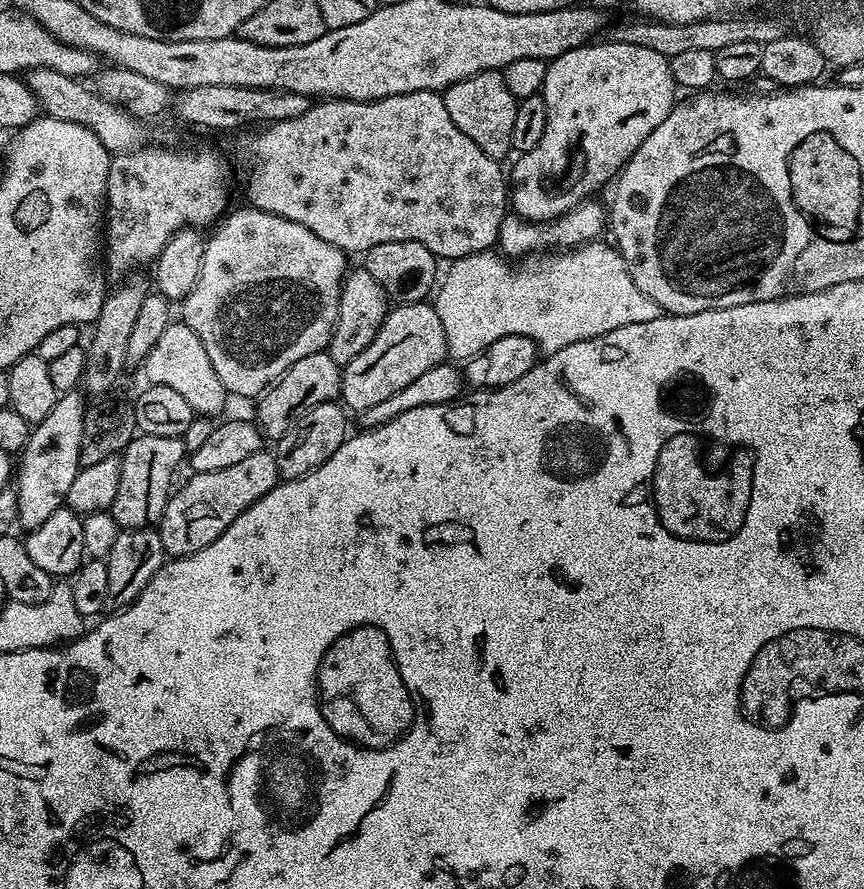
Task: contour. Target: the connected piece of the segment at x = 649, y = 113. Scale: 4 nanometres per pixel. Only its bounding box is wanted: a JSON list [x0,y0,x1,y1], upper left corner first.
[510,42,678,222]

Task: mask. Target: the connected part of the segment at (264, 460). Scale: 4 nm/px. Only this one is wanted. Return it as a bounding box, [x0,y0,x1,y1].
[158,450,282,558]

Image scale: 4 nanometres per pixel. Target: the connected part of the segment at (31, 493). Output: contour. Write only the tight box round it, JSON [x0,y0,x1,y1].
[14,391,85,530]

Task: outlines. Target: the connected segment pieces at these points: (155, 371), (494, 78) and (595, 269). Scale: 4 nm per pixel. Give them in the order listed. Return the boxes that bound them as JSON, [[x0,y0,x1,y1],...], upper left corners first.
[[142,322,226,417],[442,71,517,161],[434,242,662,362]]

